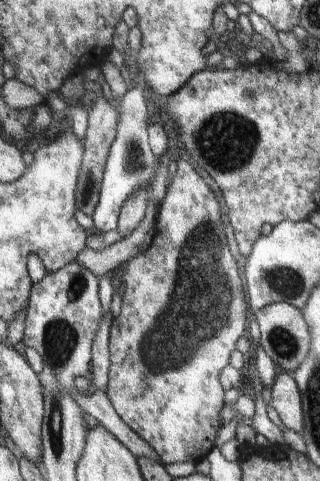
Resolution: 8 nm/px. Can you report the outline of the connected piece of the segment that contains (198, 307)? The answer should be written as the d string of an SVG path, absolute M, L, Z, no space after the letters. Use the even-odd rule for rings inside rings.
M177 158L177 174L173 176L171 184L167 186L167 194L159 204L159 212L157 212L157 220L155 220L155 234L153 240L149 244L149 248L141 254L137 254L135 258L131 258L129 262L125 262L123 266L119 266L115 272L115 280L119 284L123 284L123 296L121 296L121 312L117 318L111 320L111 330L109 330L109 380L107 380L107 390L105 396L109 398L115 414L137 434L141 436L141 440L145 440L155 454L159 456L159 462L165 464L173 464L173 462L193 462L197 464L201 458L207 456L207 452L211 452L213 440L217 430L221 428L221 418L219 418L219 410L225 406L223 404L223 386L219 382L219 372L229 366L229 354L235 350L235 342L241 336L247 336L247 304L243 296L243 286L241 286L241 278L235 266L235 256L229 254L227 248L227 240L225 240L225 232L223 232L223 224L219 220L219 204L213 196L213 192L209 190L209 186L203 182L203 178L191 168L189 162L185 162L183 158Z

